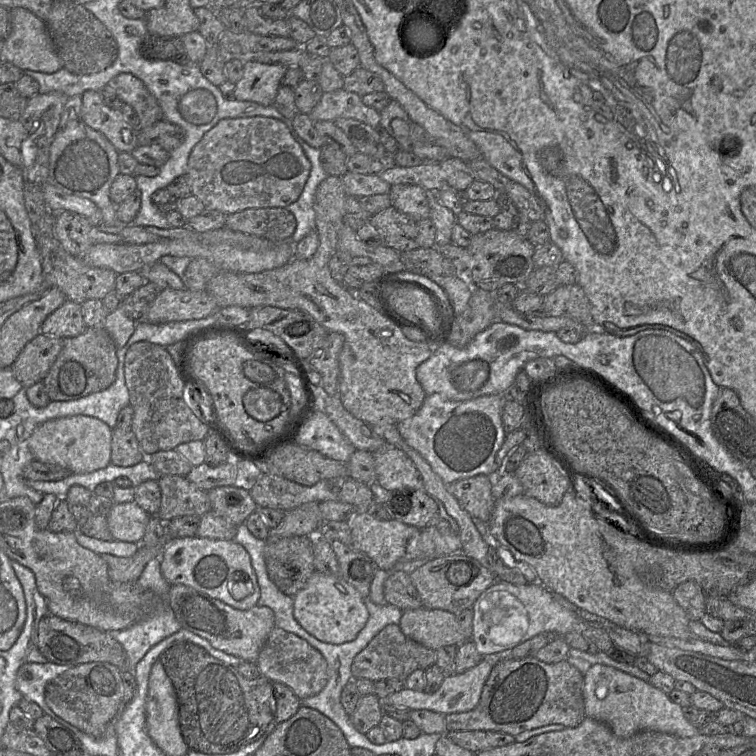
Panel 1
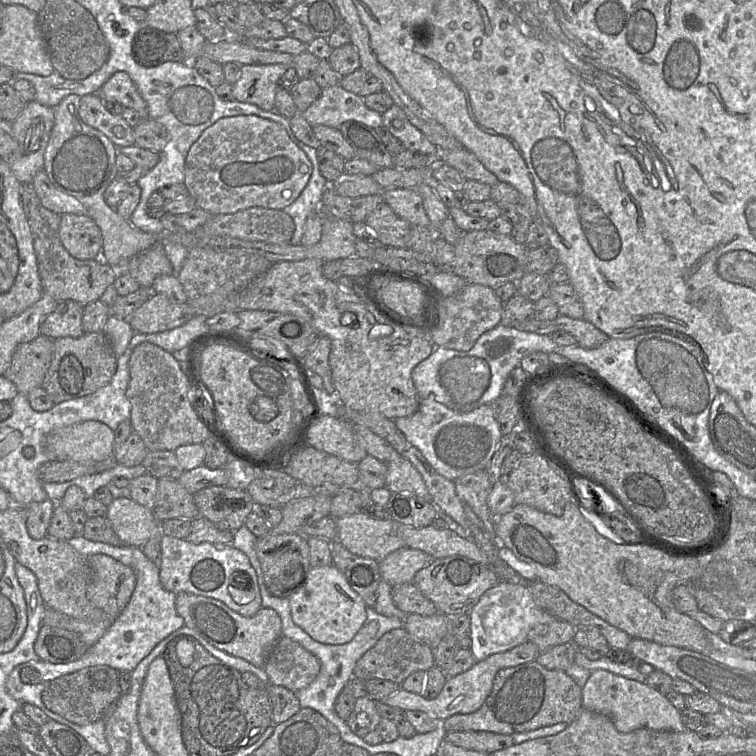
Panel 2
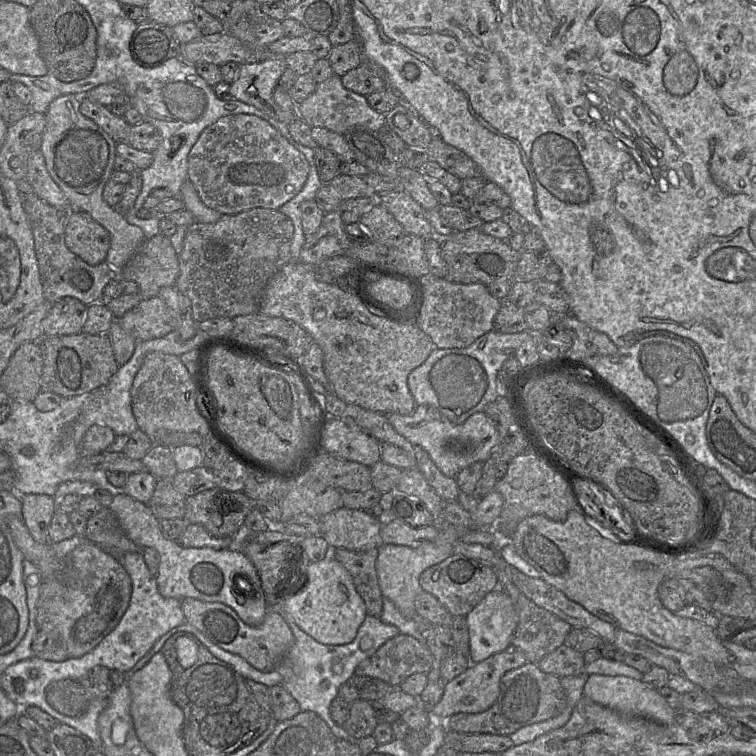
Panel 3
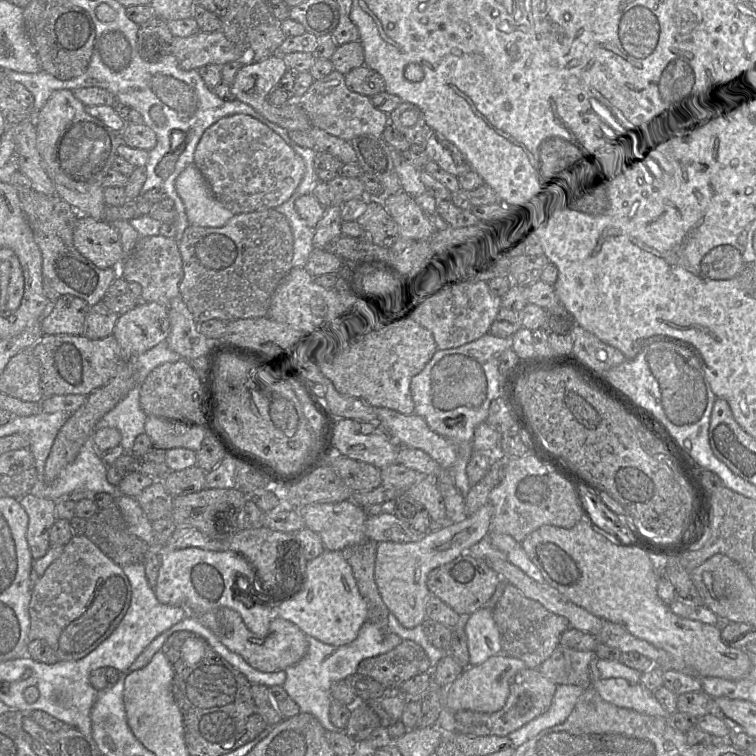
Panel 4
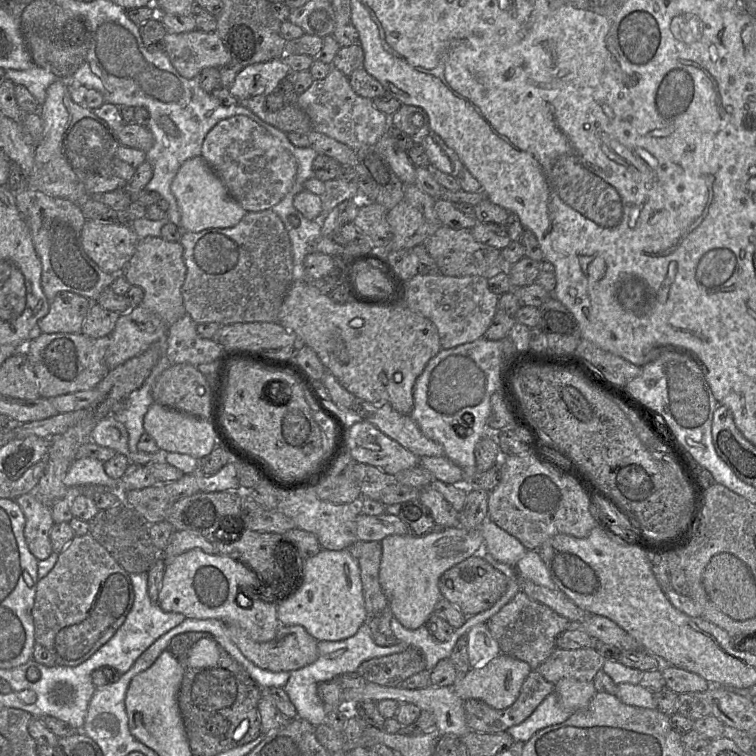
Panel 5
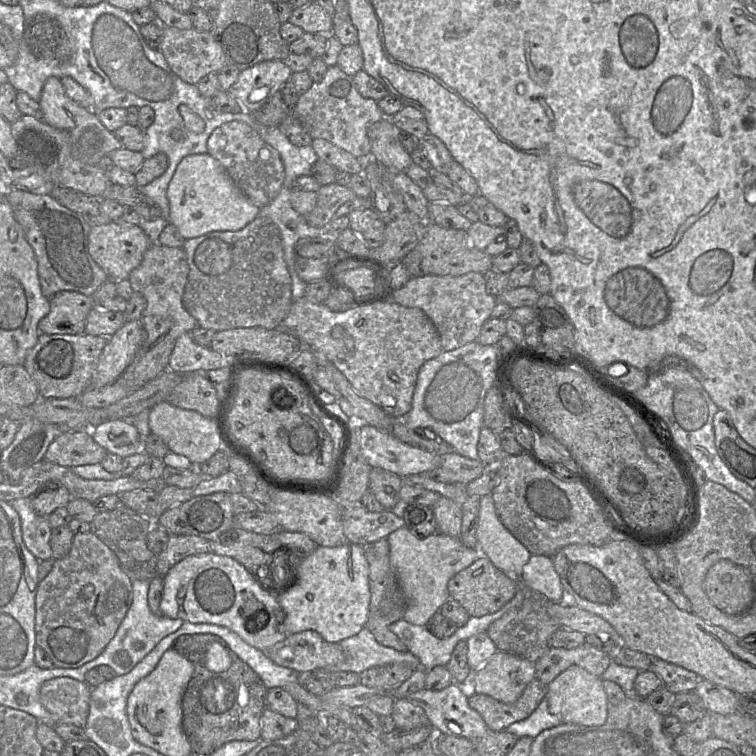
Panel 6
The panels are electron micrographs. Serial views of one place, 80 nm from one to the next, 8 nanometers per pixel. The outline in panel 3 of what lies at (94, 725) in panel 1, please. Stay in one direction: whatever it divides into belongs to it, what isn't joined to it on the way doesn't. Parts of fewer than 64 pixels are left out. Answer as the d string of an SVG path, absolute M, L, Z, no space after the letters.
M96 666L79 679L62 679L45 689L48 704L68 717L82 716L94 699L109 699L114 691L107 667Z

